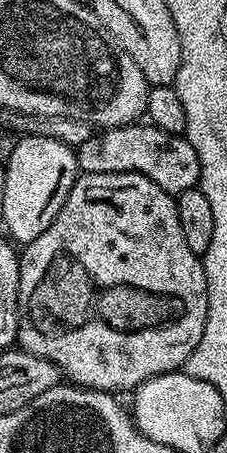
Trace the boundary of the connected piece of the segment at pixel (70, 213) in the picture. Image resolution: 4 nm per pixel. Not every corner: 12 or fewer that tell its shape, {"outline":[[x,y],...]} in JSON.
{"outline":[[78,174],[17,343],[70,384],[182,370],[209,286],[176,198]]}

